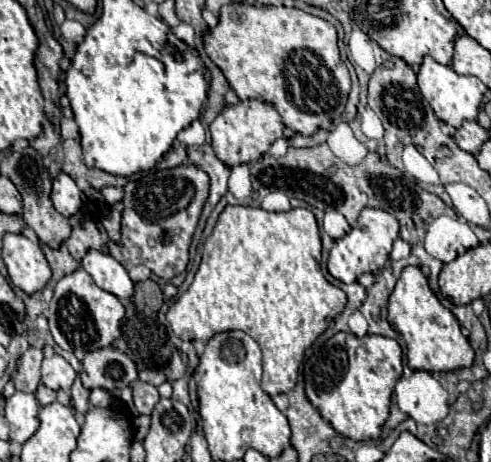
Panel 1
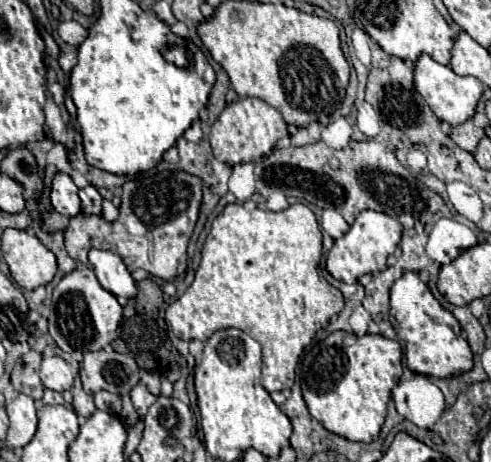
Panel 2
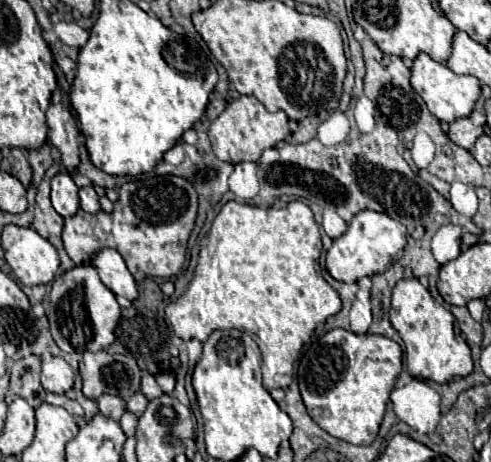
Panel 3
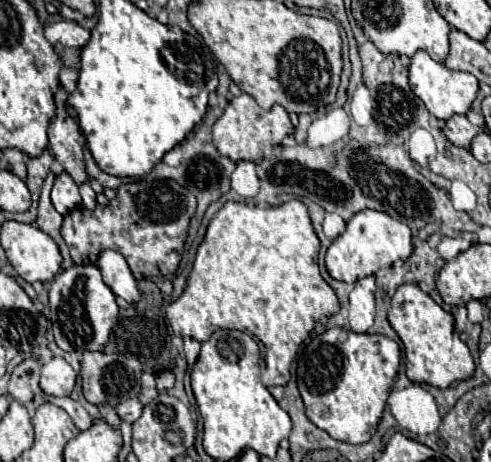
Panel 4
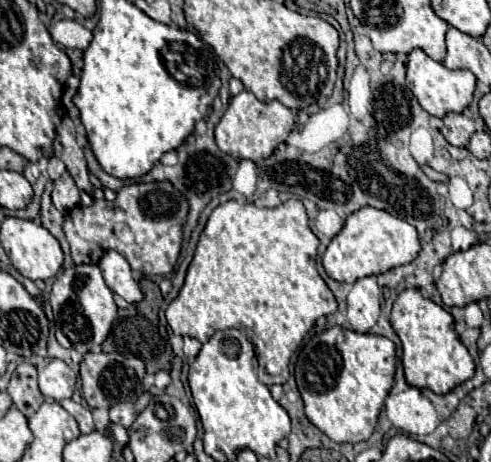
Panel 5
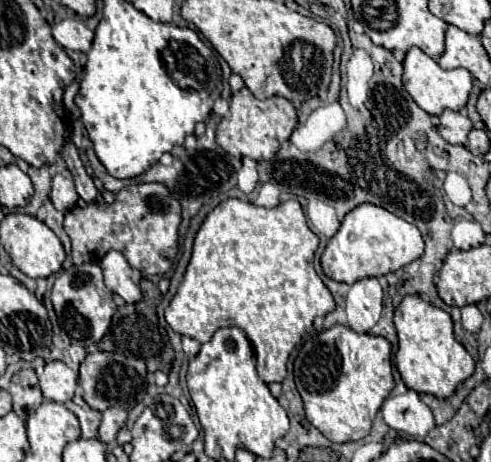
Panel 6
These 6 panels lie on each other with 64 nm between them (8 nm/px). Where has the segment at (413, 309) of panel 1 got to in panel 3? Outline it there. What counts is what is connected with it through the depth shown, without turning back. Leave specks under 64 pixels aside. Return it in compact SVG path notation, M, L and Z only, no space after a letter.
M404 278L396 282L392 290L390 322L406 346L406 364L408 372L414 378L444 384L456 376L468 376L472 372L474 366L470 358L470 348L456 336L452 312L442 308L418 282L418 278Z

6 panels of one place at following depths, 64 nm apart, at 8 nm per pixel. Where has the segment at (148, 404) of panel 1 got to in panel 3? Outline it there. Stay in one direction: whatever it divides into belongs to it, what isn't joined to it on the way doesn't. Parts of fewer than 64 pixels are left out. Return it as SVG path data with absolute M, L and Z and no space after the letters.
M142 392L132 394L132 398L126 402L126 408L128 408L128 410L132 410L136 416L142 416L146 406L148 406L148 400L146 400L146 396L144 396Z

